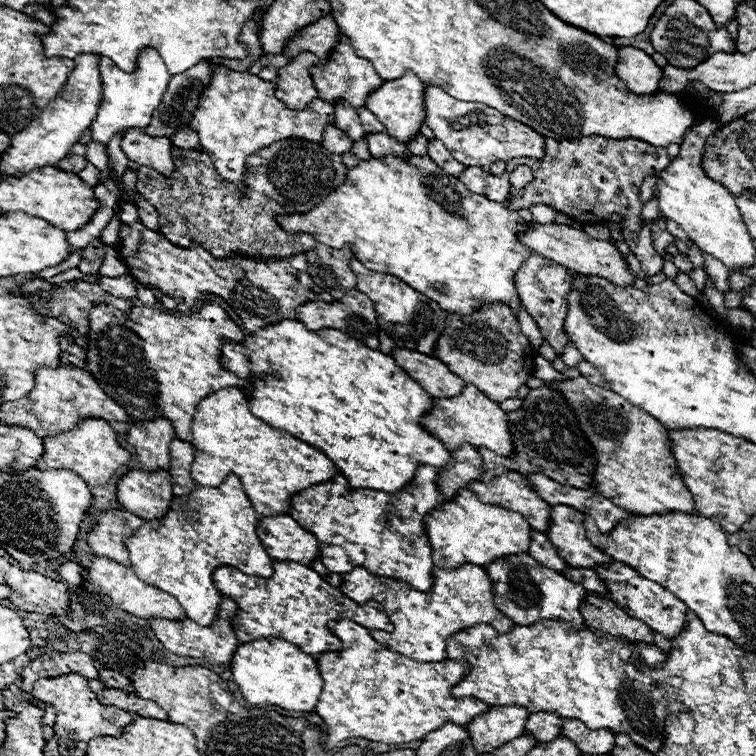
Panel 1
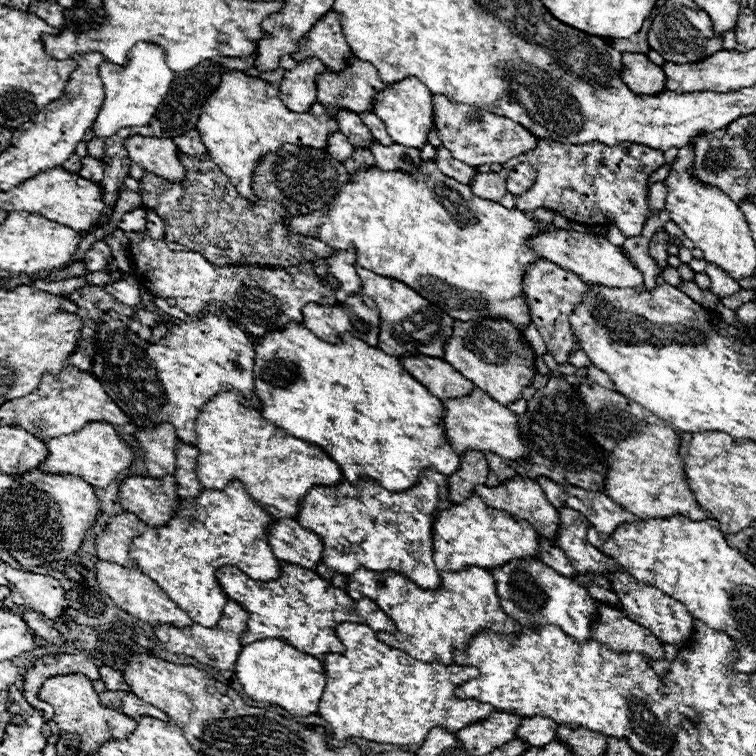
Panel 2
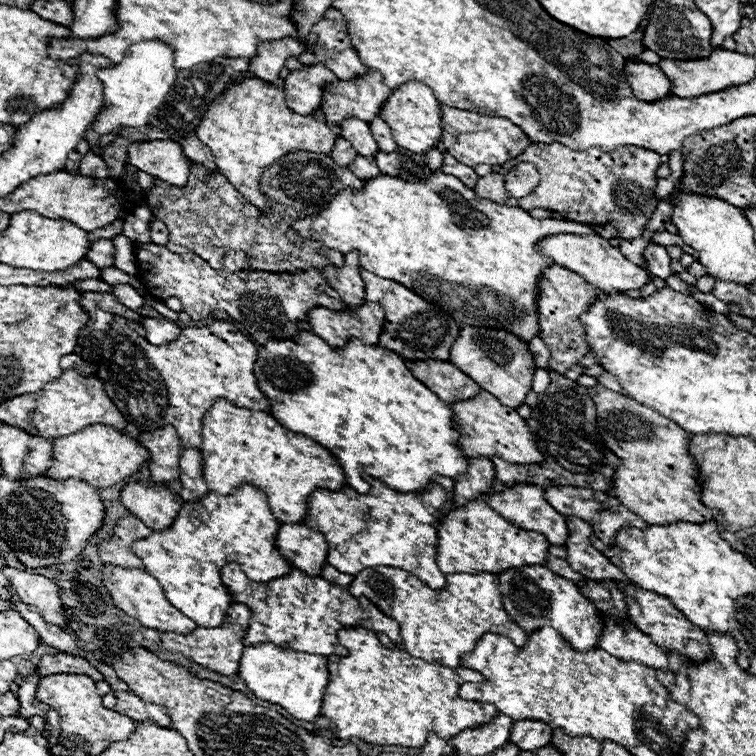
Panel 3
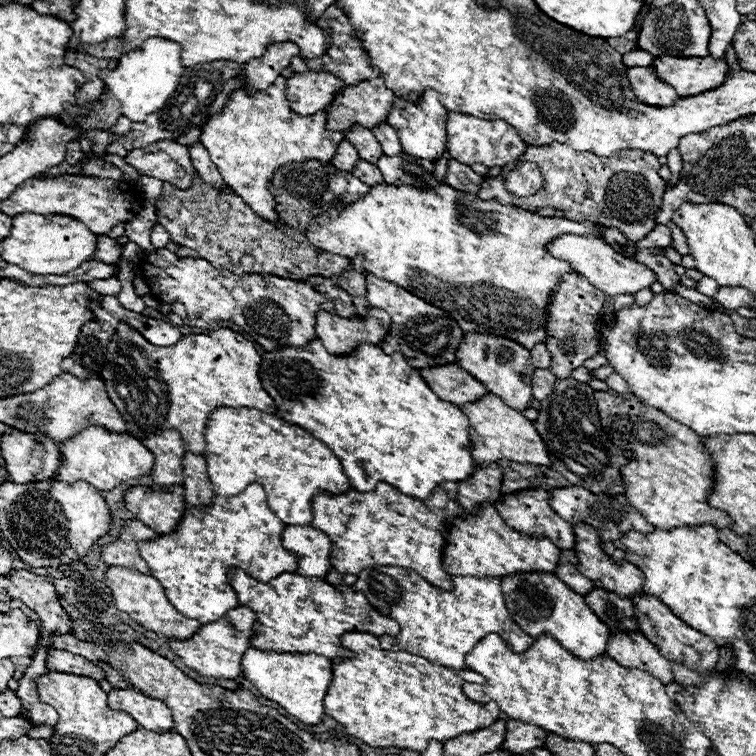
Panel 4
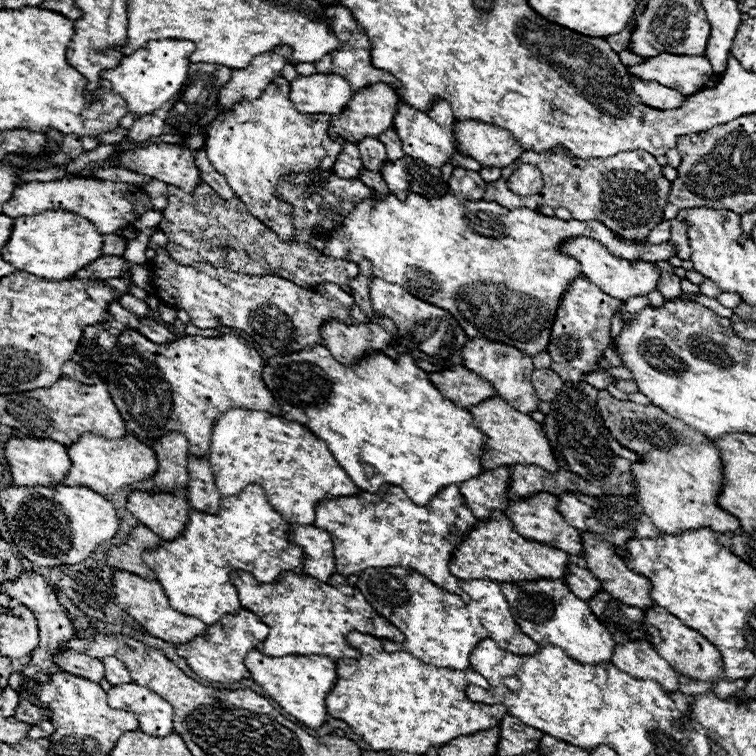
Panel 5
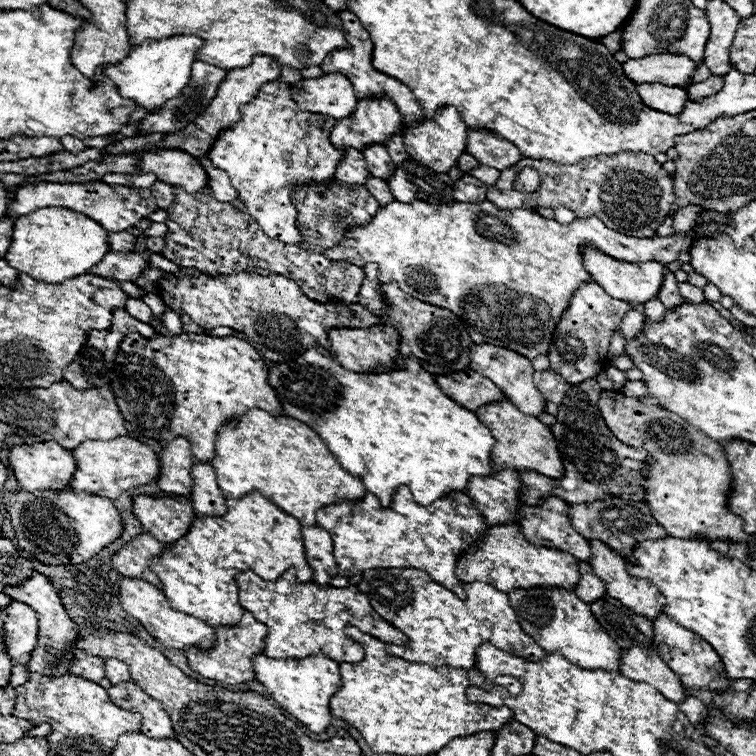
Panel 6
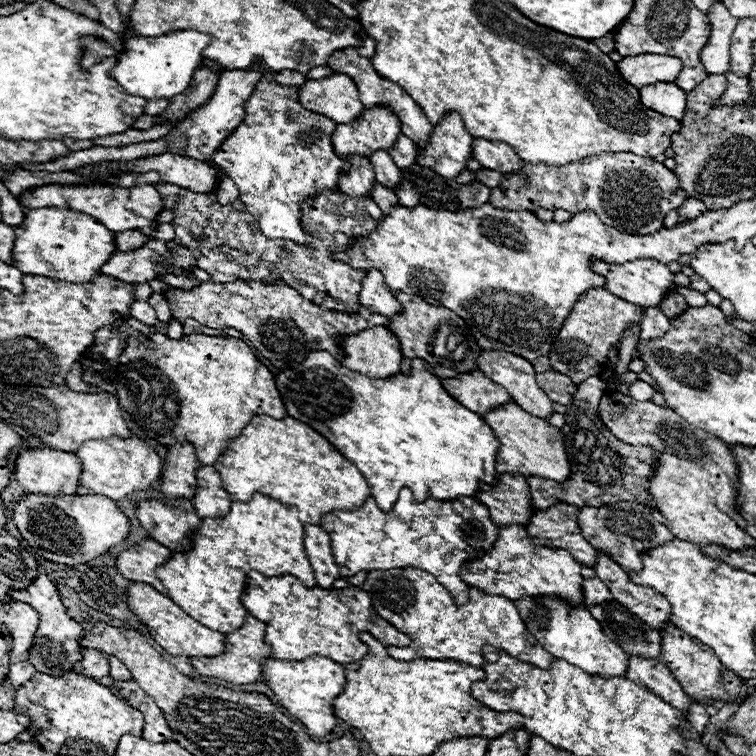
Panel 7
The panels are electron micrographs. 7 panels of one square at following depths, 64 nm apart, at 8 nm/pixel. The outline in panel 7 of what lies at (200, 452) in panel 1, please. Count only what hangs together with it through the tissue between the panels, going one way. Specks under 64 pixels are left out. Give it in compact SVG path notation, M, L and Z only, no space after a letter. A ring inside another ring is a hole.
M254 416L232 440L216 470L232 500L250 502L254 492L268 494L284 504L296 506L302 524L320 524L320 518L334 510L356 510L370 498L370 486L358 468L346 460L324 436L296 418L274 420Z

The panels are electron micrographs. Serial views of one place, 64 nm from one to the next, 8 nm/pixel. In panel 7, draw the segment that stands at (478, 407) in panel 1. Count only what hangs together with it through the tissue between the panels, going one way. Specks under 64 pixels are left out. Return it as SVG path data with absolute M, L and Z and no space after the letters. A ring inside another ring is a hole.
M504 404L504 408L494 408L484 416L484 422L494 430L494 436L500 438L500 452L496 458L498 474L514 476L538 476L546 480L566 482L570 478L570 460L566 454L566 444L562 430L548 424L542 418L536 418L522 410L518 404Z

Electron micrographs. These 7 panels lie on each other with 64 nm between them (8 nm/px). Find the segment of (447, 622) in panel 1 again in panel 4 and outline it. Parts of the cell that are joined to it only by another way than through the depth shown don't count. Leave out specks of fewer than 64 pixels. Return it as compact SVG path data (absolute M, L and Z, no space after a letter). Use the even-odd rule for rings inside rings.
M376 566L360 572L352 588L360 590L380 614L384 614L386 618L394 618L400 624L398 638L380 638L380 646L384 650L406 650L438 666L462 670L466 668L466 654L486 634L498 634L514 652L524 652L534 644L534 640L510 620L498 578L454 576L452 580L454 590L446 592L434 588L428 580L408 568Z

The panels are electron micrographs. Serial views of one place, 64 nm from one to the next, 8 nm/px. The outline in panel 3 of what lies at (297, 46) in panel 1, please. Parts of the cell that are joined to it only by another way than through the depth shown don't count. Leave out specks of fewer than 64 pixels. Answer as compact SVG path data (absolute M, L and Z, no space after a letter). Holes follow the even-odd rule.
M328 8L320 24L314 24L308 40L314 42L316 38L318 38L316 52L306 50L298 58L304 66L312 66L320 62L328 70L332 70L340 80L352 80L368 72L358 52L352 48L344 16L336 8Z

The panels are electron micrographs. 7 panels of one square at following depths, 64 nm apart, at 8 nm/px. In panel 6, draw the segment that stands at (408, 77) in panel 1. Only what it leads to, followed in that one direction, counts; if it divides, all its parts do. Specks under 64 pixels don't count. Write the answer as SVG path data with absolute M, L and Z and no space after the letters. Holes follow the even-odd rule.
M442 108L442 112L438 112L432 120L402 130L404 144L408 144L410 156L440 174L448 174L452 168L458 166L458 158L466 152L466 132L468 128L454 108Z

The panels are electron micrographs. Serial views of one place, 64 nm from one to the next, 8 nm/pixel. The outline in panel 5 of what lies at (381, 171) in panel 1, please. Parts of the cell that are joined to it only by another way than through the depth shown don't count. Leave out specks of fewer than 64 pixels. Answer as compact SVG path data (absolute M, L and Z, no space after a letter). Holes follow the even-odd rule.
M392 194L384 200L364 200L348 214L348 220L336 230L336 234L332 234L330 240L320 242L318 236L312 236L310 244L324 252L324 256L342 258L356 264L368 260L376 278L396 282L412 296L452 312L452 316L460 320L464 332L470 338L486 338L492 342L512 344L528 356L536 356L544 352L550 342L552 320L556 316L564 292L570 288L572 280L584 278L580 262L560 252L560 244L576 236L594 238L604 248L608 248L610 254L630 262L660 262L676 256L676 248L672 242L642 244L638 240L622 240L610 228L604 228L604 224L600 224L598 220L564 222L558 218L542 216L530 208L506 210L496 202L468 202L452 194L444 196L442 200L424 200L422 196L408 196L408 200L402 202L396 200L396 196Z

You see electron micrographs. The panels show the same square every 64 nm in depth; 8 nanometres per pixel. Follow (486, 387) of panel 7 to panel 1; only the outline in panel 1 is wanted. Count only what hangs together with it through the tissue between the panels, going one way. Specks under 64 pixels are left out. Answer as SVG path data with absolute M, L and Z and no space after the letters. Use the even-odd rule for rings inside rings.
M398 348L392 352L392 358L434 398L452 398L466 388L466 382L460 376L452 374L444 362L432 356L420 356L420 352Z

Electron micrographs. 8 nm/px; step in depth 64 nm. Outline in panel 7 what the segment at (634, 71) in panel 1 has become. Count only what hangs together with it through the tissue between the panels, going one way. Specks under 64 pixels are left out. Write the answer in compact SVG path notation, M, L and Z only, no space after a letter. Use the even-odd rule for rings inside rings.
M648 84L640 88L640 102L664 116L680 120L686 112L686 94L676 84Z

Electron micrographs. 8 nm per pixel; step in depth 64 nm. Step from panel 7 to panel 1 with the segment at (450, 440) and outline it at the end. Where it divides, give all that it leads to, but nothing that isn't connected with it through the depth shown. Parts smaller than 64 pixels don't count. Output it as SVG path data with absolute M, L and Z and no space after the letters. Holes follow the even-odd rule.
M284 320L284 324L272 324L264 332L248 334L244 346L226 342L222 348L222 366L240 378L254 378L254 396L248 402L260 420L324 452L352 488L398 492L412 482L420 464L442 470L452 462L452 452L420 424L420 418L432 410L432 396L392 356L372 350L340 330L316 334L306 330L298 320Z

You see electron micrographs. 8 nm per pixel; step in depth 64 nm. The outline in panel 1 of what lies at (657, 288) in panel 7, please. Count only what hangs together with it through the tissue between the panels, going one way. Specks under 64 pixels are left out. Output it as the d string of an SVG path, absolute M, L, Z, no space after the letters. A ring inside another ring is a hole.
M532 224L532 228L528 232L524 232L524 236L520 236L522 244L526 244L528 248L532 248L534 252L538 252L540 256L552 260L554 264L560 264L568 270L574 270L578 274L584 276L600 276L616 286L632 286L636 280L636 274L628 268L628 264L624 262L620 250L610 244L608 240L596 240L592 236L588 236L584 230L576 230L564 224Z

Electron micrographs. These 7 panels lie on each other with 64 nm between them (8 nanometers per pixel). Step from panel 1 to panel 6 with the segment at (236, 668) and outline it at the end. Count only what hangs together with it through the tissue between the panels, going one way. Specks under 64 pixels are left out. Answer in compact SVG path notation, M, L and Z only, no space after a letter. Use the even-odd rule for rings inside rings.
M256 656L254 660L256 668L256 680L262 682L270 696L286 710L290 712L296 720L300 720L310 732L320 734L332 724L332 714L330 714L330 698L338 692L342 686L340 680L340 666L328 656L308 656L302 660L278 660L278 658L268 658L268 656Z

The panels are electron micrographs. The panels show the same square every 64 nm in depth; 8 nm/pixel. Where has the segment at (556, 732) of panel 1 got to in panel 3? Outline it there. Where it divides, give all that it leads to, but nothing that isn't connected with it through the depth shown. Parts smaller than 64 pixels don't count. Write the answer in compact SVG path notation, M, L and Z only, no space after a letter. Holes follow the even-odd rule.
M522 720L522 722L512 724L510 742L516 744L524 752L524 750L544 748L550 742L550 736L552 736L552 730L544 722Z

